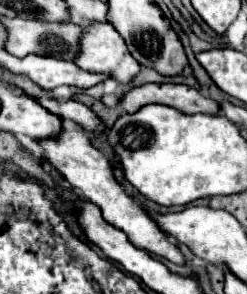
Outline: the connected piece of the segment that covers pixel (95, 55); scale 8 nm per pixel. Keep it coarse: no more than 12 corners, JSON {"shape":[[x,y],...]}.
{"shape":[[110,24],[84,30],[76,64],[130,84],[140,72]]}

